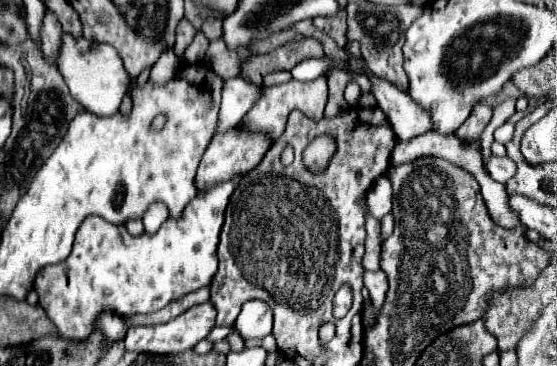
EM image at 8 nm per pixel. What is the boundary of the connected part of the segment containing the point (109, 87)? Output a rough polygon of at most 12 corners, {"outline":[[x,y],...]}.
{"outline":[[64,36],[60,74],[98,116],[132,84],[114,46]]}

